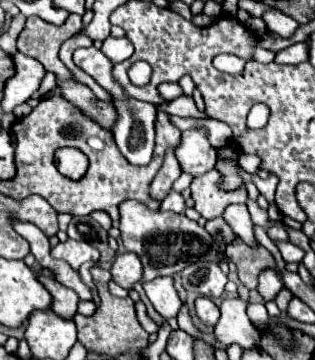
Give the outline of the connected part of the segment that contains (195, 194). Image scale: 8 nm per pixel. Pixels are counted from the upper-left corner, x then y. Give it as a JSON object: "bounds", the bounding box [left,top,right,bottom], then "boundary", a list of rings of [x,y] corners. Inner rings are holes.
{"bounds":[191,169,247,219],"boundary":[[[215,169],[206,174],[194,178],[191,182],[191,197],[195,199],[195,209],[201,217],[213,219],[223,215],[225,207],[231,203],[245,203],[247,191],[237,189],[237,191],[223,191],[219,189],[221,175]]]}

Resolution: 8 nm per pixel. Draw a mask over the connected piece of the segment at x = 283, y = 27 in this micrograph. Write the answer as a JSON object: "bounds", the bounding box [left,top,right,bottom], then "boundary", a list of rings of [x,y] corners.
{"bounds":[263,9,297,37],"boundary":[[[273,9],[263,13],[263,21],[265,21],[267,31],[279,33],[281,37],[289,37],[297,29],[297,21],[295,19],[291,19],[289,15],[283,15],[281,11],[273,11]]]}

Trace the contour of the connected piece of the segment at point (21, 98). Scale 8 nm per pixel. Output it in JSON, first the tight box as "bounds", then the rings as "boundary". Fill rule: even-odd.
{"bounds":[3,53,45,111],"boundary":[[[21,53],[15,55],[15,65],[17,65],[17,73],[5,85],[5,99],[3,99],[5,111],[13,111],[15,105],[25,103],[39,89],[45,73],[35,59],[25,57]]]}

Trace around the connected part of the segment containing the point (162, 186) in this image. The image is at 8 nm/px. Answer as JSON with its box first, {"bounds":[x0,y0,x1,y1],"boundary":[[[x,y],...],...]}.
{"bounds":[151,149,181,201],"boundary":[[[173,149],[165,151],[165,161],[163,161],[163,167],[159,169],[159,173],[155,175],[153,183],[151,183],[151,195],[159,201],[165,199],[167,191],[171,189],[173,181],[181,175],[181,167],[177,163],[177,157],[173,155]]]}

